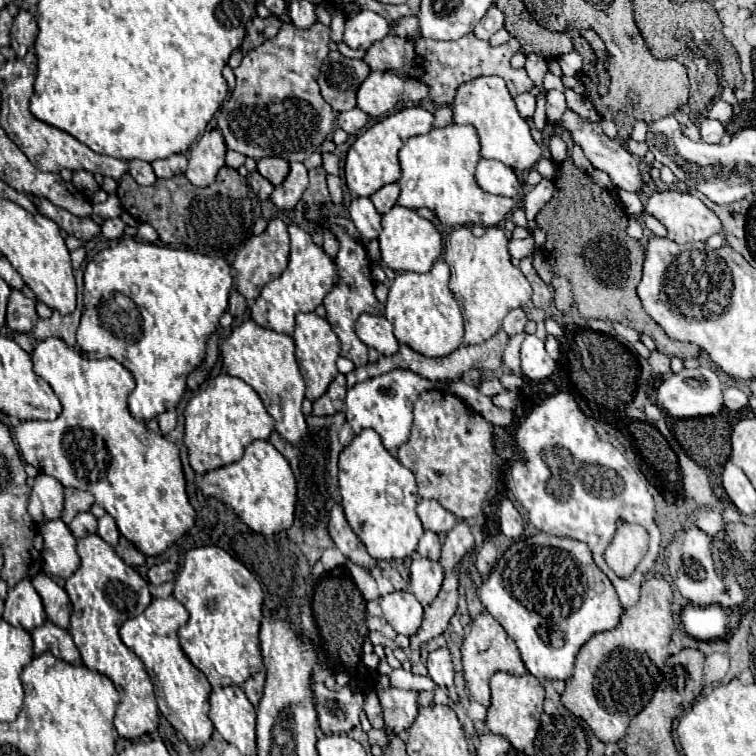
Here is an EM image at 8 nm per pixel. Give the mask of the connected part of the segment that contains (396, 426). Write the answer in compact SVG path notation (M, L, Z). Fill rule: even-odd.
M394 369L386 375L372 377L364 383L356 383L348 389L344 407L346 407L346 421L352 425L354 433L360 433L362 429L374 429L384 447L398 449L402 443L406 443L412 427L412 405L420 391L436 389L436 385L428 379L418 377L416 373L410 373L406 369Z

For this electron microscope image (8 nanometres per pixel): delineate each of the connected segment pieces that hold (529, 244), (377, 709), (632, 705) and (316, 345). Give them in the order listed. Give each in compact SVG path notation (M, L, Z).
M526 237L522 241L510 239L510 243L508 243L508 251L514 259L524 259L532 249L534 249L534 239L532 237Z
M370 691L366 695L366 705L364 705L364 713L368 715L370 723L374 729L382 729L384 727L384 721L382 721L382 707L378 703L378 697L374 691Z
M648 577L642 583L642 591L640 591L640 601L630 607L624 609L618 627L614 627L612 631L602 631L596 633L594 637L590 637L582 649L576 655L576 663L574 663L574 673L572 677L566 681L566 691L562 693L560 701L562 705L572 711L576 717L584 719L588 723L588 727L592 729L592 733L604 741L604 743L616 743L624 737L626 727L630 723L630 719L634 715L638 715L646 703L652 699L656 683L656 667L654 661L650 659L650 655L660 655L660 657L668 657L666 647L671 642L672 629L674 629L674 617L672 612L673 590L670 583L662 577Z
M298 313L296 315L296 331L294 331L294 343L296 343L296 361L300 367L300 373L306 383L306 399L316 401L332 383L332 379L338 375L336 359L340 355L340 341L336 333L332 331L330 323L316 313Z

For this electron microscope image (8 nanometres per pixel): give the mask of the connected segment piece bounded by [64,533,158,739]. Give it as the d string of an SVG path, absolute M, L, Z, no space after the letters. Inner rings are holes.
M96 533L78 539L78 555L82 559L82 565L74 575L66 579L64 585L72 601L68 631L74 637L84 665L90 671L108 675L116 685L116 691L120 693L120 705L114 717L118 735L124 739L136 739L158 727L158 707L154 699L154 685L144 669L144 663L132 649L122 643L118 629L126 619L140 615L150 605L150 583L144 581L134 567L126 565Z

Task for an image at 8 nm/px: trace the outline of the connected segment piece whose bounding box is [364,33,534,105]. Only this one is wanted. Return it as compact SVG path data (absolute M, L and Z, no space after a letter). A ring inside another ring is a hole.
M468 33L456 41L434 41L434 39L424 39L422 35L416 39L388 35L366 51L364 63L372 71L394 71L402 79L410 77L410 73L420 69L422 73L416 75L414 79L418 79L430 89L428 97L438 105L444 103L450 105L450 101L454 99L454 89L462 85L462 81L468 81L470 77L478 77L478 75L500 75L506 81L512 97L530 91L534 87L534 81L528 77L528 73L524 69L514 69L510 65L510 59L514 53L518 53L518 49L520 49L520 41L514 37L504 45L492 47L488 41L478 39L474 33Z

